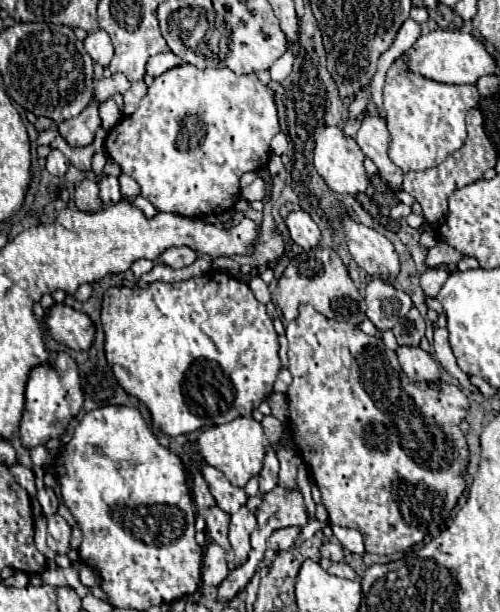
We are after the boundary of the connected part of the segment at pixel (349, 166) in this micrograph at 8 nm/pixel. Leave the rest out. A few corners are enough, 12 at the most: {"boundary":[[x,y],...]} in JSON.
{"boundary":[[339,126],[315,138],[315,170],[333,192],[367,190],[365,154]]}

